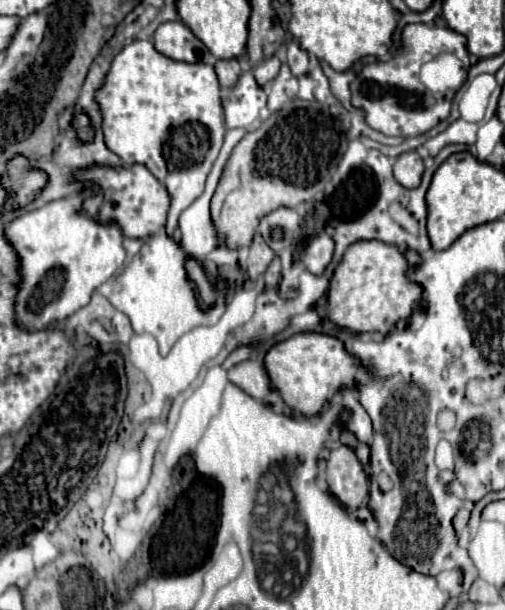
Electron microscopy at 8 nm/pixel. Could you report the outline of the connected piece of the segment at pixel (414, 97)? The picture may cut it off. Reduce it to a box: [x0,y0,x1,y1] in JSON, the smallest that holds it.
[350,23,470,137]

